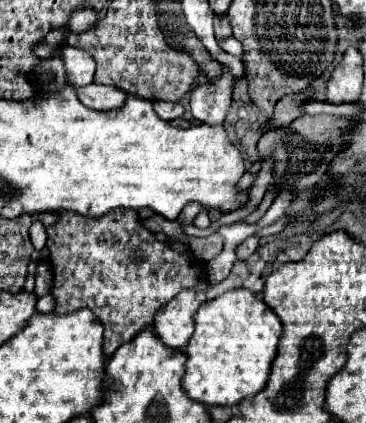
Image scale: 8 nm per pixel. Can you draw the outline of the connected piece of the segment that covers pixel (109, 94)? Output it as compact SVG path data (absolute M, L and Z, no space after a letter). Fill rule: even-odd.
M95 83L78 88L77 96L85 106L93 110L105 110L105 112L117 110L127 100L127 94L123 94L123 90L115 90L115 86Z

